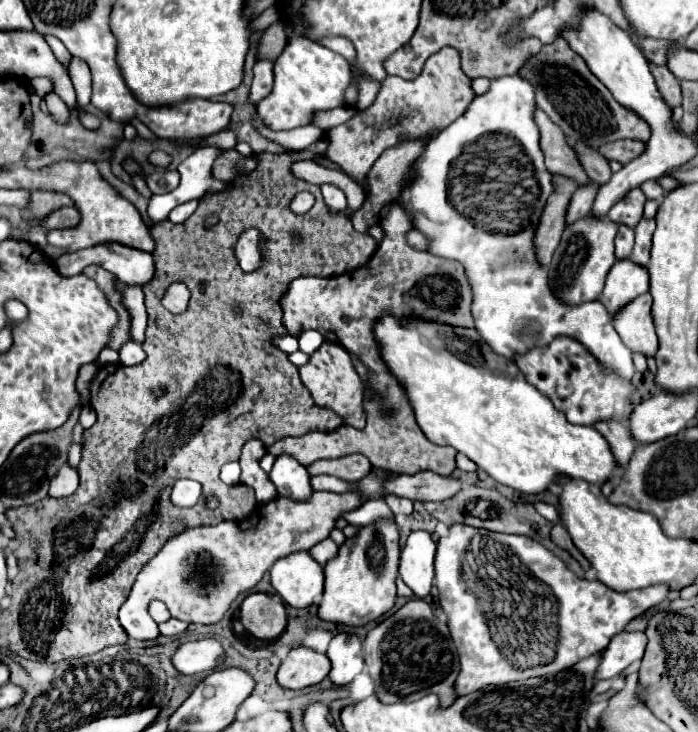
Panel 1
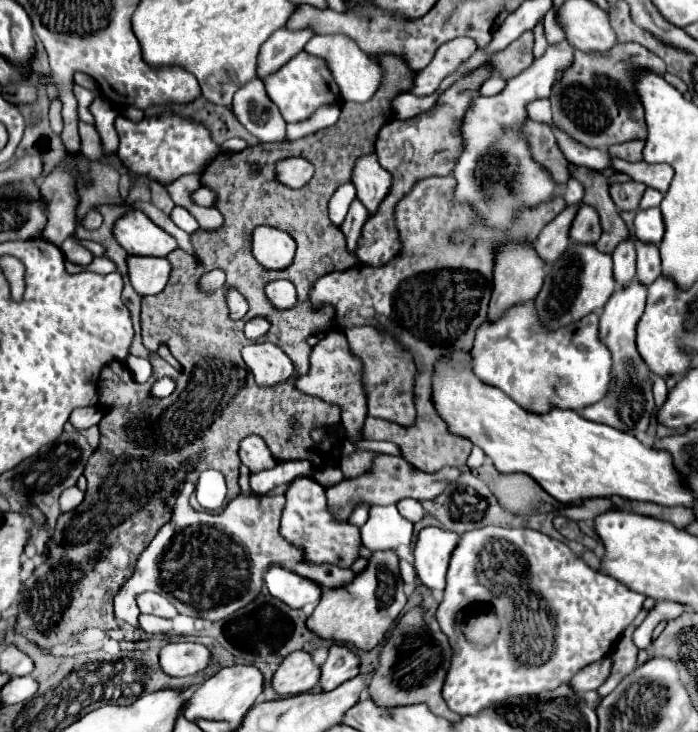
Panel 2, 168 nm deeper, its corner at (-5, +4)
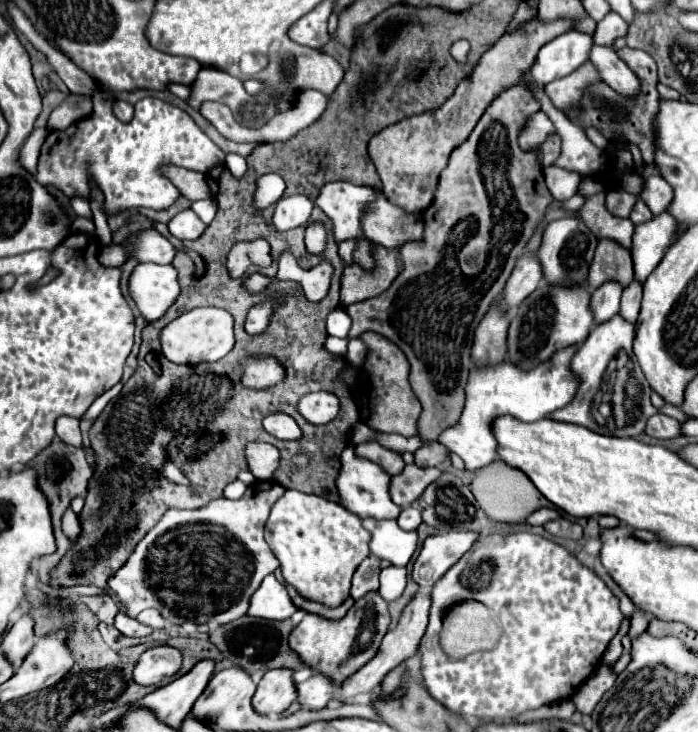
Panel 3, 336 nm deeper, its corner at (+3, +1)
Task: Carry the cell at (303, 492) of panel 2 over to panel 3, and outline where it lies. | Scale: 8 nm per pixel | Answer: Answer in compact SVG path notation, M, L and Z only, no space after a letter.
M288 489L272 507L270 519L266 523L266 543L270 545L272 553L280 561L280 569L284 579L294 585L304 597L316 599L320 603L326 603L330 607L340 605L348 593L350 593L350 579L356 567L370 555L368 551L370 533L362 527L360 517L346 511L344 507L338 507L338 503L332 503L318 495L308 495L296 489Z

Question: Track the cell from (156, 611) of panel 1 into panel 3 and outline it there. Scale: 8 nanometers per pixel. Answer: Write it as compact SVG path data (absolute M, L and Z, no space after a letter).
M144 609L136 619L140 623L144 623L144 625L150 625L152 629L164 629L166 627L166 619L154 609Z

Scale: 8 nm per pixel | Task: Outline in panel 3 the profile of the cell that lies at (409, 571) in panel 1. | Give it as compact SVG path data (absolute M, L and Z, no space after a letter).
M450 531L424 539L412 577L420 587L432 587L478 539L470 531Z

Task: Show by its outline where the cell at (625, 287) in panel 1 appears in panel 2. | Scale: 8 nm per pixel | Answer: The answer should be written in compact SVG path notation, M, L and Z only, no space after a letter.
M636 282L630 284L630 288L616 290L614 296L610 296L610 300L606 302L606 308L600 312L600 340L612 354L610 384L606 396L600 402L580 410L580 416L584 416L586 420L602 422L624 432L646 430L656 410L652 396L654 378L636 350L636 324L644 312L644 302L646 302L646 288L642 288L642 284Z

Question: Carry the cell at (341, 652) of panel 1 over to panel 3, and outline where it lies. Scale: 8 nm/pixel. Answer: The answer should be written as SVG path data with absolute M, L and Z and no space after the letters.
M316 671L310 679L306 679L304 683L298 683L296 689L298 689L298 701L302 705L306 705L308 709L322 709L332 699L338 687L336 683L330 683L326 675L318 675Z

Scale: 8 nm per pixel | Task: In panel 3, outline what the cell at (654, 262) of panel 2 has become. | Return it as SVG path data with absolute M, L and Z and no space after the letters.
M632 279L630 287L624 287L624 293L622 293L622 305L620 305L622 317L636 323L638 311L640 311L640 301L642 301L642 283Z

